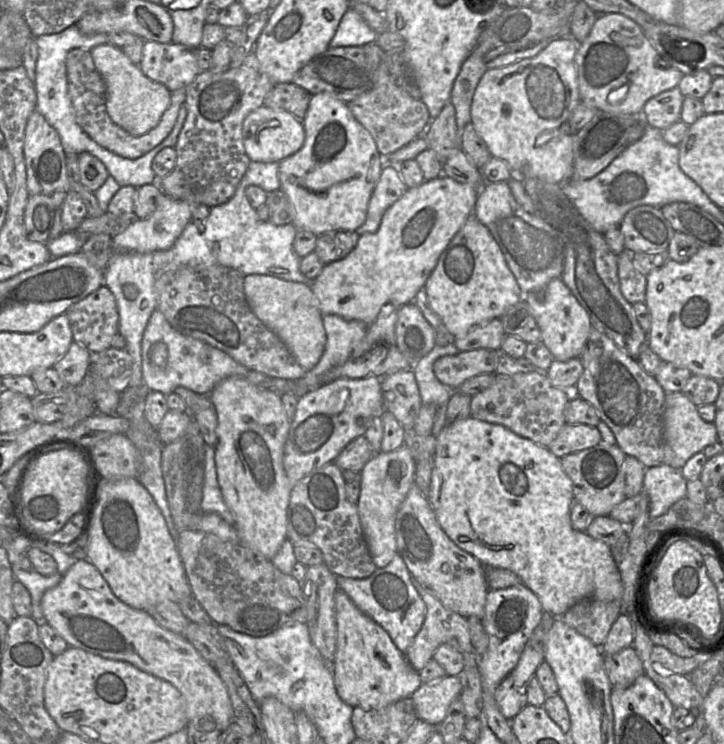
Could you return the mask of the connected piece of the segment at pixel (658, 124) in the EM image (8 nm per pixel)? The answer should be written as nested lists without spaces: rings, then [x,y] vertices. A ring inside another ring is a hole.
[[[677,86],[652,97],[642,110],[645,123],[660,130],[668,128],[680,120],[683,98]]]

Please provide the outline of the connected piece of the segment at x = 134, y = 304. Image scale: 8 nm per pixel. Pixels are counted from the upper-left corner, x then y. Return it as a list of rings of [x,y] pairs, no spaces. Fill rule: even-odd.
[[[250,161],[234,195],[227,202],[210,208],[203,227],[189,222],[171,248],[148,253],[112,251],[104,270],[104,285],[115,297],[119,314],[118,333],[125,339],[125,349],[133,360],[130,387],[143,386],[142,337],[150,316],[157,309],[155,282],[164,273],[184,266],[222,265],[238,270],[245,276],[260,274],[307,285],[312,283],[300,271],[301,258],[293,248],[298,229],[292,223],[277,226],[260,220],[245,194],[249,185],[259,186],[267,193],[279,190],[279,162]],[[128,284],[138,288],[134,300],[125,297],[123,287]]]

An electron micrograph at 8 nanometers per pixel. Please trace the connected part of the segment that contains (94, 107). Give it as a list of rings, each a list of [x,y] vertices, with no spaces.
[[[79,48],[70,50],[66,56],[66,74],[68,94],[79,126],[97,144],[128,159],[136,159],[143,156],[159,145],[170,134],[179,109],[186,99],[186,87],[172,91],[170,104],[163,113],[159,123],[146,134],[133,136],[115,124],[107,113],[107,87],[94,65],[90,51]]]

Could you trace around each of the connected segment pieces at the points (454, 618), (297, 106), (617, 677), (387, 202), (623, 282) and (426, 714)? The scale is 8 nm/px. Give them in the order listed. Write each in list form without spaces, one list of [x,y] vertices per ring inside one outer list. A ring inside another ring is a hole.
[[[414,577],[411,581],[426,605],[426,616],[424,623],[417,633],[414,641],[406,652],[406,659],[416,670],[421,671],[424,666],[433,659],[434,652],[442,644],[448,644],[461,654],[474,653],[471,643],[469,625],[467,618],[444,607],[442,603],[430,592],[428,592]]]
[[[291,83],[275,84],[267,94],[263,106],[273,110],[286,110],[300,121],[306,116],[311,95],[305,89]]]
[[[633,647],[612,655],[604,655],[604,668],[612,688],[623,689],[645,674],[641,660]]]
[[[385,165],[371,195],[366,221],[356,230],[358,235],[375,233],[387,209],[399,200],[407,189],[398,166]]]
[[[625,249],[622,253],[617,255],[620,291],[622,295],[624,296],[624,298],[630,304],[634,304],[637,302],[645,302],[646,286],[647,286],[647,277],[643,275],[640,271],[638,271],[638,269],[633,264],[632,254],[634,253],[636,252],[631,252]]]
[[[445,676],[431,683],[422,683],[411,695],[418,719],[433,726],[440,726],[452,701],[460,697],[460,676]]]

